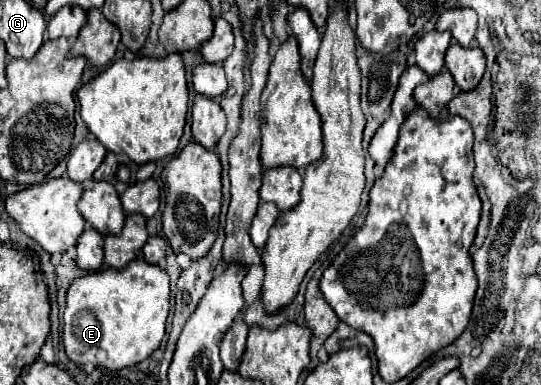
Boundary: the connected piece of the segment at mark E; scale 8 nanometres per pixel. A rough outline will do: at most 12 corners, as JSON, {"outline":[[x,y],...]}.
{"outline":[[163,237],[71,283],[71,361],[123,369],[161,345]]}

